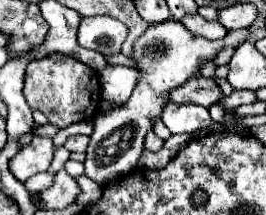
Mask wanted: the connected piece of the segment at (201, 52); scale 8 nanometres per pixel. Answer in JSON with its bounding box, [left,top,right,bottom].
[85,20,249,180]

